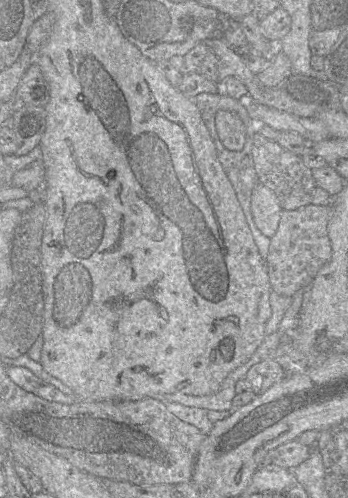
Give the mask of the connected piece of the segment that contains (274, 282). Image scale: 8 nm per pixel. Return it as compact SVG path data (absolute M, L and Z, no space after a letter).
M309 204L296 210L282 210L276 233L270 238L269 252L265 259L269 282L274 292L292 297L302 288L310 286L319 270L331 257L331 242L328 235L328 223L331 205Z

